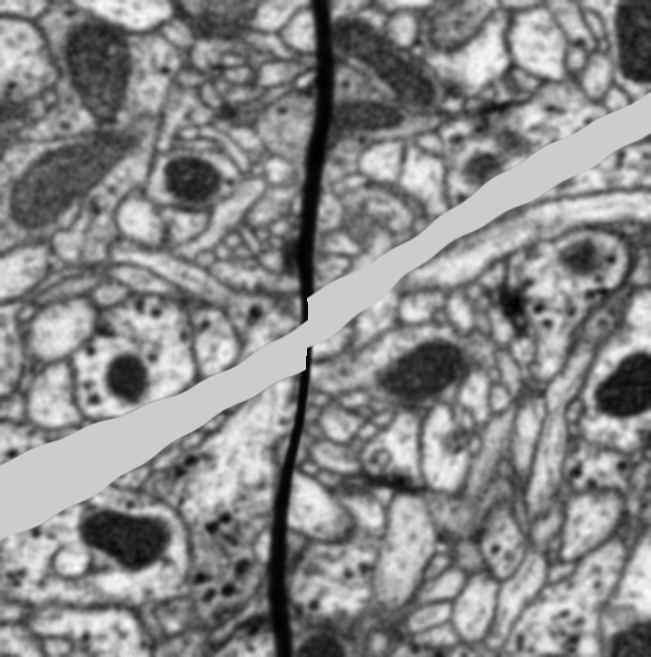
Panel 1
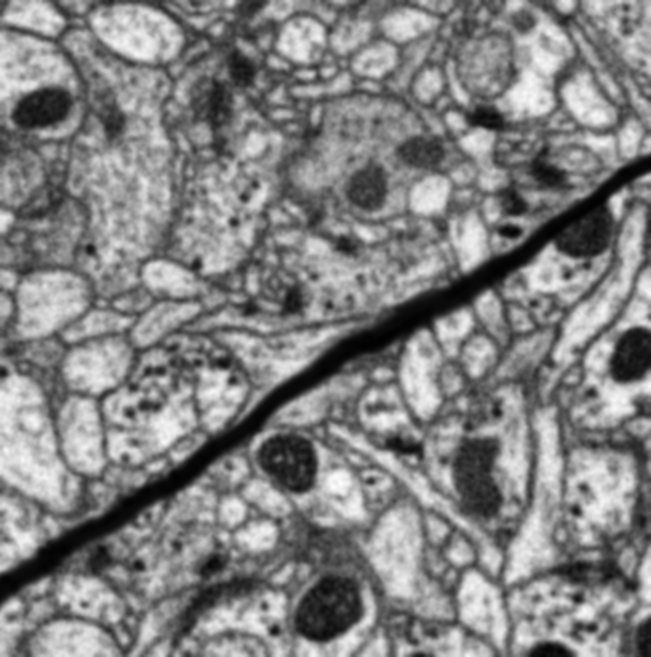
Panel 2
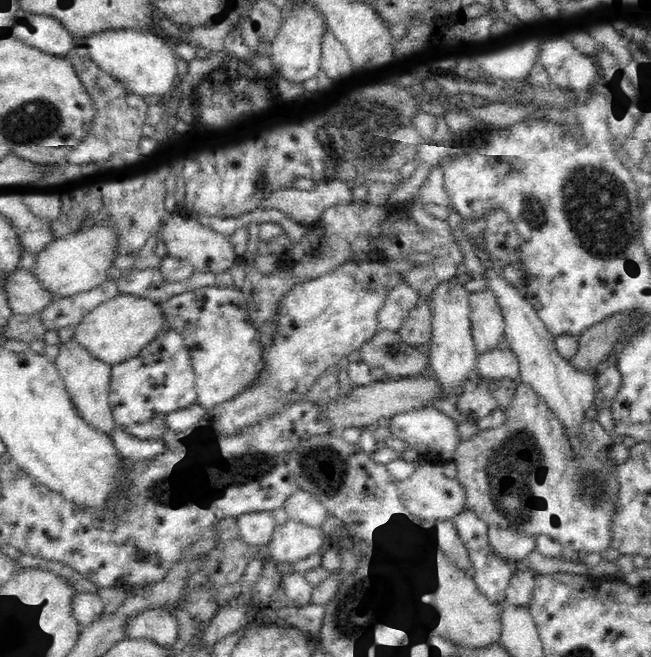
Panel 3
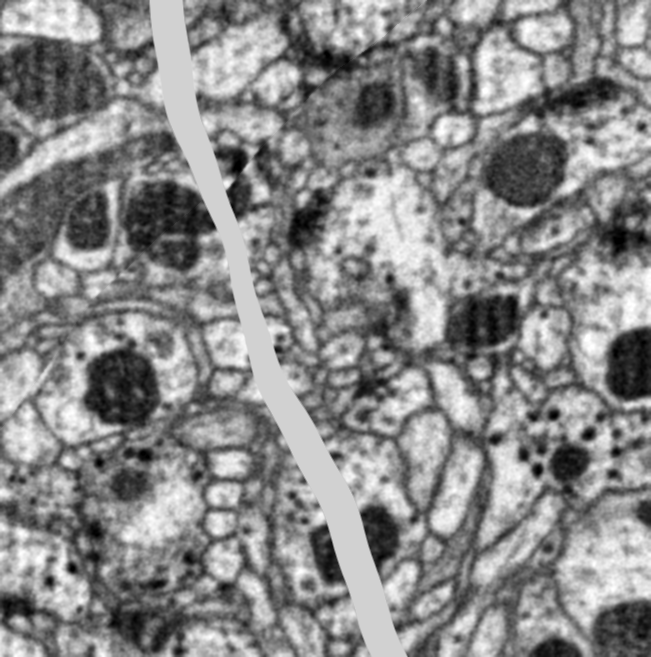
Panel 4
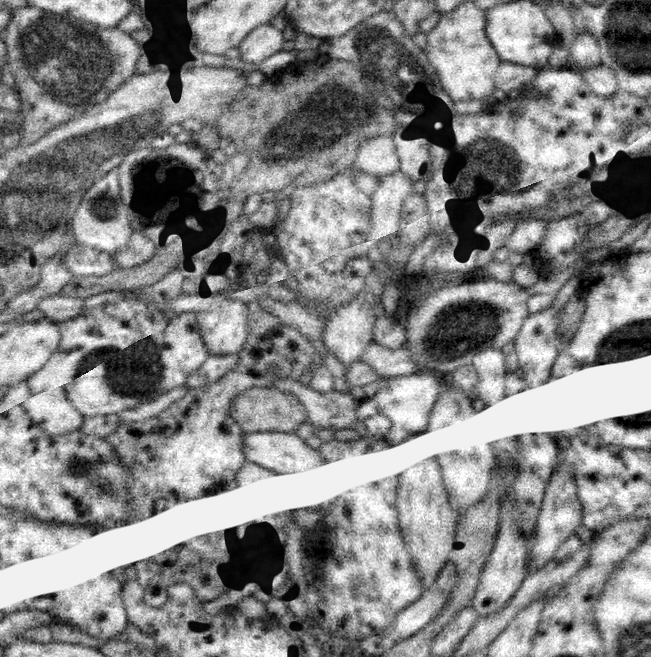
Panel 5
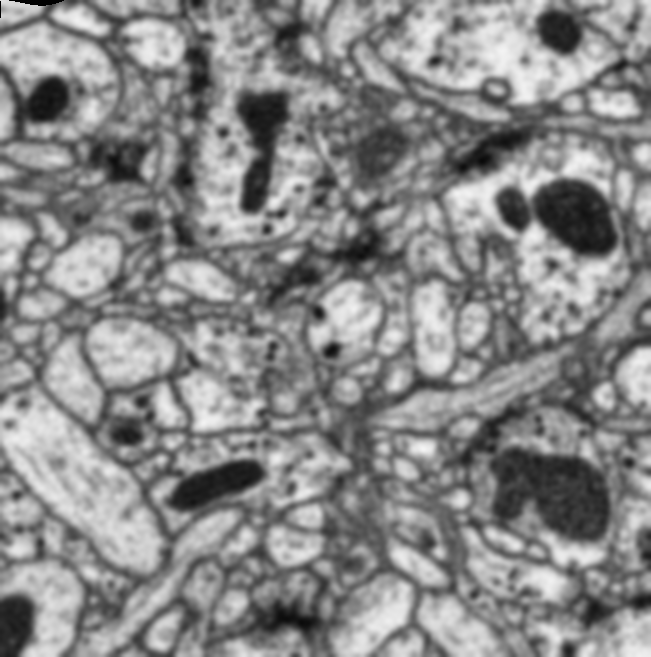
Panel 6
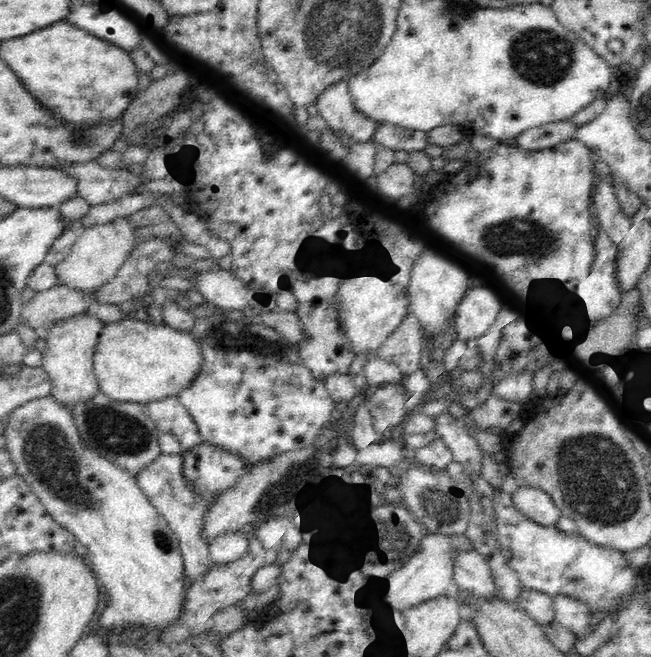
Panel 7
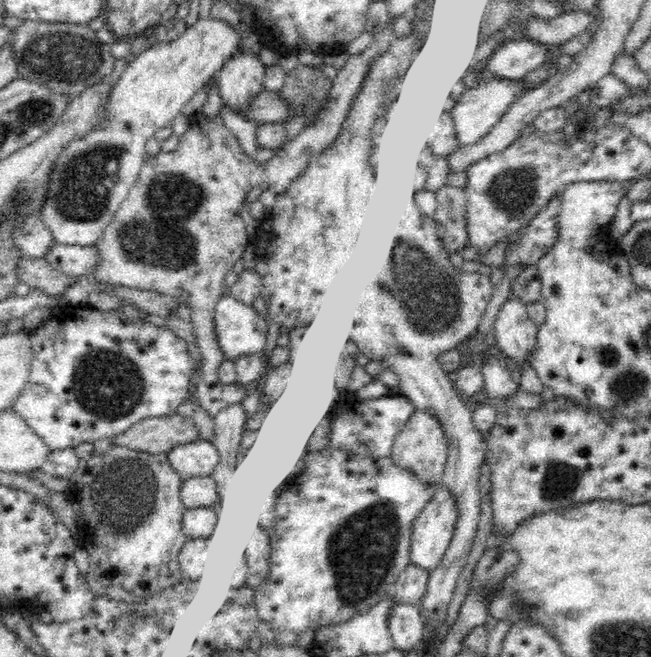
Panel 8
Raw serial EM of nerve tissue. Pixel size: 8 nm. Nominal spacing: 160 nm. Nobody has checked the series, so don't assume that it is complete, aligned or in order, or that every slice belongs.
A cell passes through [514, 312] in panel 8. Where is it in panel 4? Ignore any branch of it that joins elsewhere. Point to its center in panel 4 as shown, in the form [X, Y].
[543, 333]

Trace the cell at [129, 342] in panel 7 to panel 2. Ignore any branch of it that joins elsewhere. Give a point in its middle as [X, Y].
[94, 368]

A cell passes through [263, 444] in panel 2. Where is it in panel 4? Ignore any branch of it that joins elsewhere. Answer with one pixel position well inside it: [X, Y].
[235, 464]

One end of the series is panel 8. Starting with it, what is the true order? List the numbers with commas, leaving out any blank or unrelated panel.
8, 4, 5, 1, 2, 3, 6, 7

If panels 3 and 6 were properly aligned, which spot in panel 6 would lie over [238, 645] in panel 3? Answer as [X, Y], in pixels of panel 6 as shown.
[222, 651]

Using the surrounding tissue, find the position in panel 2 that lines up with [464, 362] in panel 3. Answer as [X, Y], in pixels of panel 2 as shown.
[431, 346]

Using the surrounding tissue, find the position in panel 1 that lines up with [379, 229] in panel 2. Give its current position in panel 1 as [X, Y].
[330, 185]

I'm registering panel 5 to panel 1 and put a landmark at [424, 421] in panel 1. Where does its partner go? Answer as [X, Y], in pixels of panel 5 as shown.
[433, 386]

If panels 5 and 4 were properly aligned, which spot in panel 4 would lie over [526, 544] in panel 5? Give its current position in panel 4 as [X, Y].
[522, 517]

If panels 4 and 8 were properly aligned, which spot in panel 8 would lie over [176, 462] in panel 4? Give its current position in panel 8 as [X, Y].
[167, 461]

